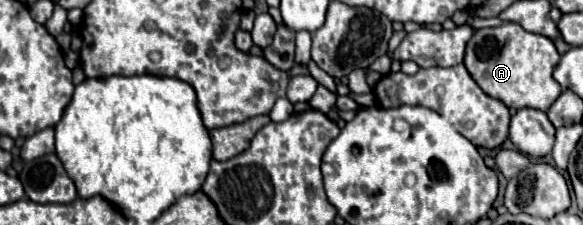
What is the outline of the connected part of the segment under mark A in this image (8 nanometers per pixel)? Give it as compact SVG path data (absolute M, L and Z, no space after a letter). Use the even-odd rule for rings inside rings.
M508 21L498 27L478 29L474 37L468 41L464 57L466 69L486 95L500 99L514 109L532 107L540 111L548 111L548 107L562 93L560 85L552 77L552 71L558 65L558 61L560 53L556 51L554 41L550 37L530 33L522 29L518 23Z

